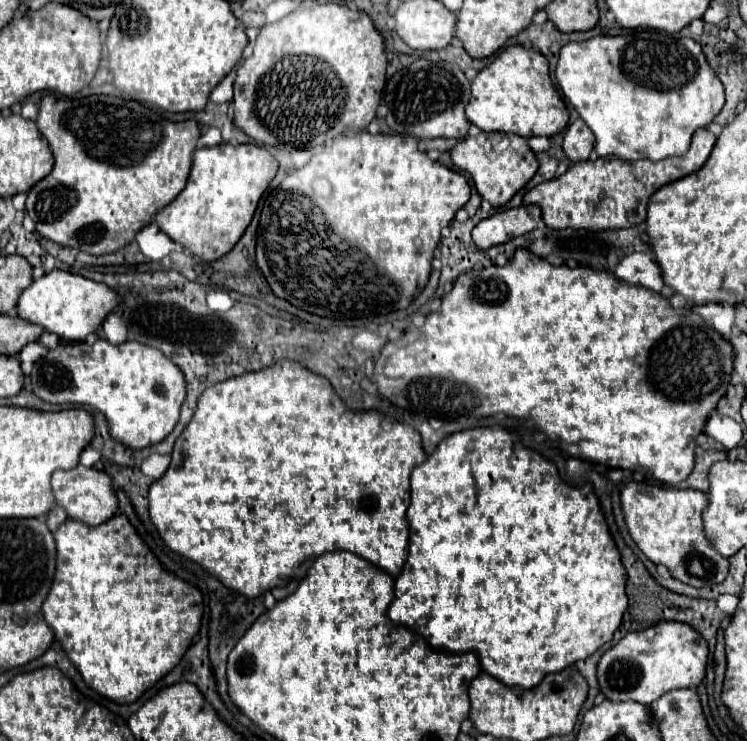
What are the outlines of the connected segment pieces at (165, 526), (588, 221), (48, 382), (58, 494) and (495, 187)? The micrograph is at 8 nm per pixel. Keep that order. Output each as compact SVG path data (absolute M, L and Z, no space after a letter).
M280 360L272 368L258 372L246 372L222 382L216 382L212 388L206 388L198 398L198 408L186 426L184 434L176 440L172 450L172 464L166 474L150 486L150 520L158 528L162 542L182 558L196 562L204 572L222 582L228 590L236 594L246 594L246 598L258 598L264 592L284 586L292 578L304 578L306 570L314 560L326 552L348 550L368 560L374 566L380 566L382 572L396 578L408 554L408 522L406 510L410 506L410 474L412 470L426 460L426 454L420 444L420 434L400 422L392 422L380 412L352 412L344 402L334 394L328 380L312 374L304 366L292 360Z
M698 128L694 132L690 150L684 156L670 156L660 162L652 162L652 160L628 162L618 158L598 158L595 161L578 162L572 168L568 168L568 172L562 174L560 178L542 182L536 188L528 190L524 194L524 204L540 206L546 226L554 230L568 228L568 226L586 228L586 230L614 230L614 228L618 230L618 228L636 226L646 220L644 216L646 216L646 204L650 196L662 186L670 184L672 180L680 180L696 172L698 168L702 168L714 144L716 144L716 136L706 128Z
M102 338L94 344L60 342L34 364L30 382L34 394L44 402L80 404L100 410L108 422L110 438L132 450L162 442L174 430L186 396L184 374L160 350L140 342L114 346Z
M72 468L72 470L56 470L52 474L52 492L56 498L56 504L66 510L68 518L84 522L88 526L98 526L114 516L118 510L118 500L112 488L112 480L104 470L96 468Z
M480 132L478 136L468 136L450 150L450 158L458 170L470 174L478 194L494 208L504 206L538 170L538 160L526 138L502 132Z

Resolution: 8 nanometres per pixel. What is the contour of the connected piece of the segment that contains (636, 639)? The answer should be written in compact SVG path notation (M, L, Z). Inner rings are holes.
M658 622L652 628L628 632L616 646L606 650L598 662L596 678L600 694L612 702L634 700L650 706L668 690L696 688L706 674L706 658L706 640L688 624Z

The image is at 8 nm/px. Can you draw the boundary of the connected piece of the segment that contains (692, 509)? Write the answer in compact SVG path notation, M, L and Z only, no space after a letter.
M628 482L620 492L620 506L628 534L644 556L654 564L664 564L670 574L694 588L720 584L728 574L728 560L722 558L702 532L702 512L708 504L704 492L686 488L664 488L648 482Z

